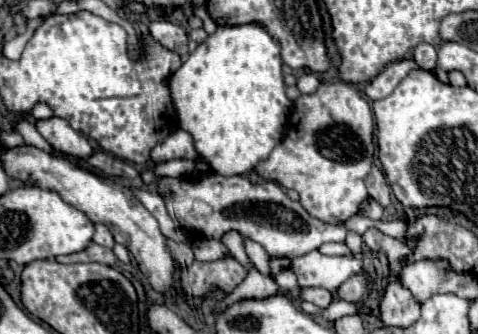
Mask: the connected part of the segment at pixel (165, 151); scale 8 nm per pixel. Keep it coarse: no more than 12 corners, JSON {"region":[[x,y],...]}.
{"region":[[176,129],[152,149],[154,163],[192,159],[192,137]]}

